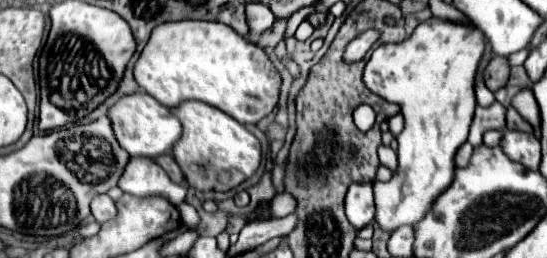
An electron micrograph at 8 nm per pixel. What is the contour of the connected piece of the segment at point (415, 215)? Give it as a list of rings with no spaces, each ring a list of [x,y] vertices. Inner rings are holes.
[[[431,18],[415,28],[415,32],[401,44],[381,44],[371,60],[365,66],[365,84],[371,92],[379,94],[381,98],[387,98],[389,102],[397,102],[401,106],[401,112],[405,116],[405,128],[399,134],[397,142],[397,156],[399,166],[393,172],[393,178],[389,182],[375,182],[375,222],[383,232],[393,232],[399,226],[415,226],[419,220],[425,218],[425,214],[431,210],[435,200],[447,190],[455,178],[455,154],[461,148],[461,144],[467,142],[467,132],[473,120],[475,112],[475,92],[473,92],[473,80],[479,66],[479,60],[483,56],[483,44],[485,36],[479,28],[467,28],[459,26],[447,20]]]

